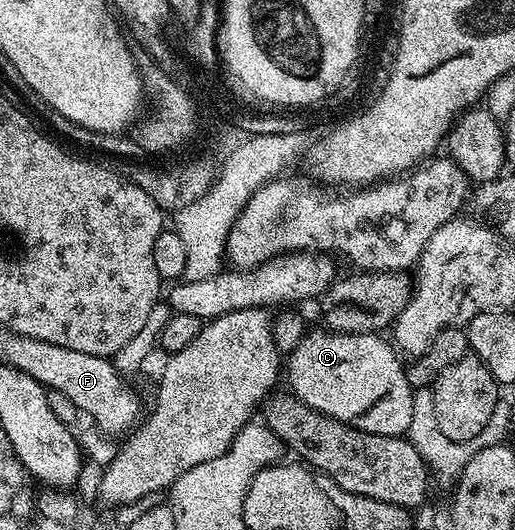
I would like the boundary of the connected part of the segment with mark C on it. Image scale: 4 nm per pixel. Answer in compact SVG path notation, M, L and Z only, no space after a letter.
M325 327L320 328L310 328L299 347L295 347L292 353L288 354L289 381L293 384L291 389L296 397L310 405L316 413L325 413L336 421L357 423L360 422L357 421L360 417L365 417L363 427L368 433L378 433L384 437L408 434L415 389L407 376L407 369L401 366L402 358L398 350L386 338L385 342L380 332L340 333Z

